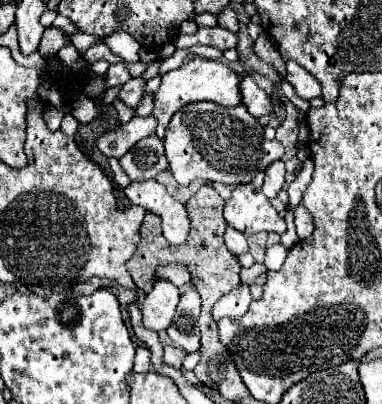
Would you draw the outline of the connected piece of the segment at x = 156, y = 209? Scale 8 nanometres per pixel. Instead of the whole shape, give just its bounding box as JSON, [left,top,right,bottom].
[124,180,190,244]

